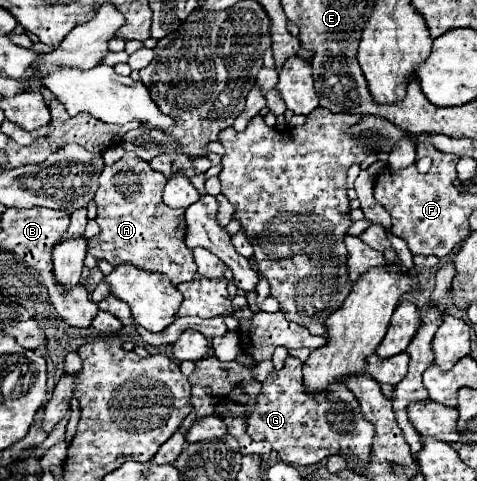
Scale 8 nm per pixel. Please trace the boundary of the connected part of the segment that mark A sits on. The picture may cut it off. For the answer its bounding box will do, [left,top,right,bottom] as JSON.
[89,153,197,285]

